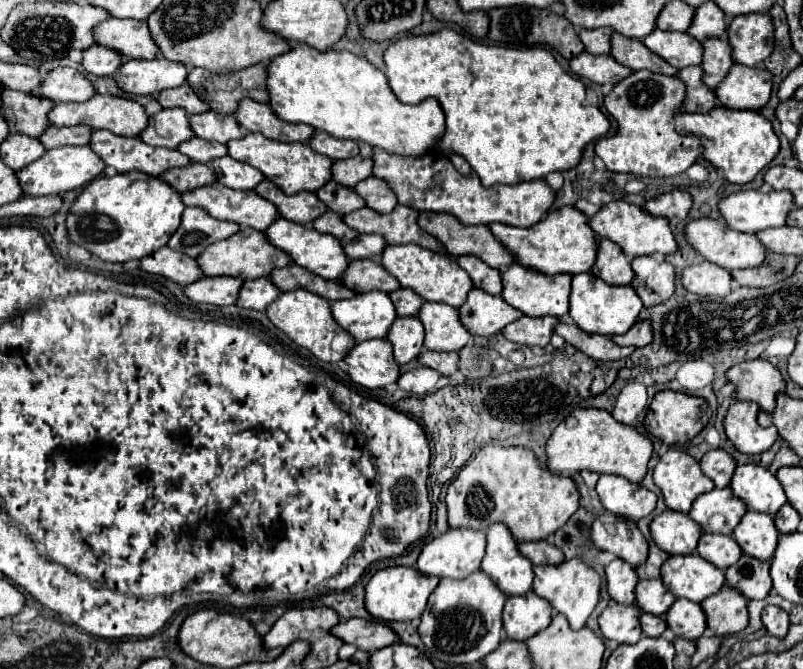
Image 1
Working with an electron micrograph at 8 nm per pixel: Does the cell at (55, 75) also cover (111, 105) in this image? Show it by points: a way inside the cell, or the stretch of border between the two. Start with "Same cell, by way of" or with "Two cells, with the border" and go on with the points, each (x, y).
Two cells, with the border (54, 104), (69, 102), (86, 102), (87, 100), (89, 100), (89, 98), (92, 98), (96, 93)

